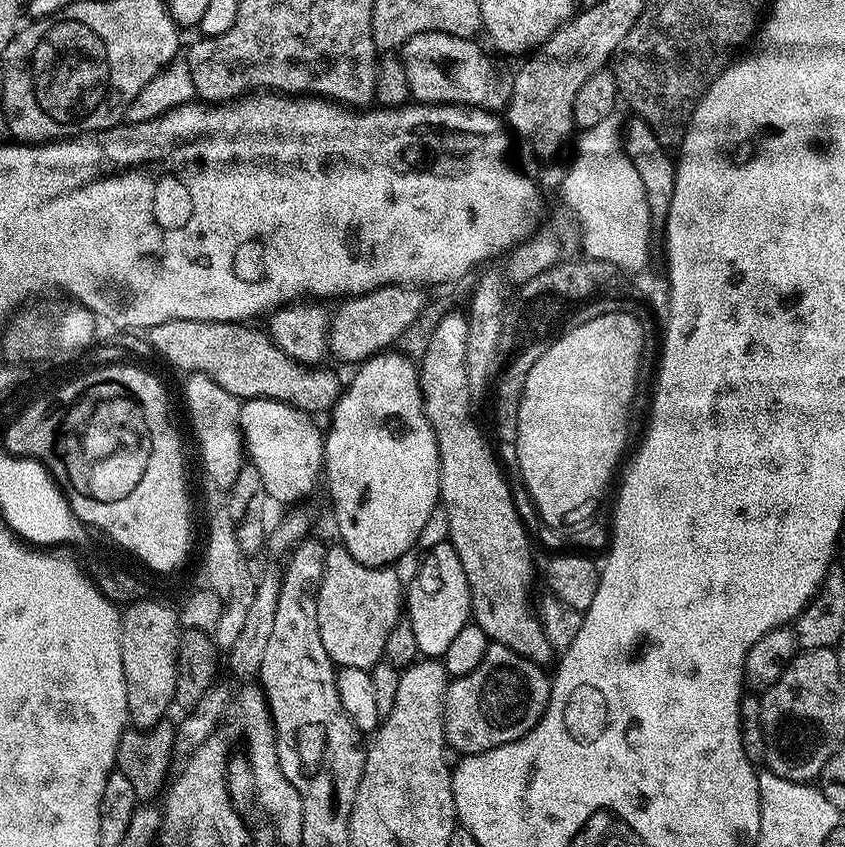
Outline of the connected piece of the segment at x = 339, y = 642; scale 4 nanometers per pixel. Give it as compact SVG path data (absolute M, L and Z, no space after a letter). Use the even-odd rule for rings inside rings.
M342 546L335 547L329 547L324 553L324 573L318 590L318 634L322 634L322 646L326 646L326 654L330 654L333 664L340 668L367 668L371 670L380 660L385 659L386 638L390 635L390 630L394 630L394 626L402 619L402 580L400 584L400 576L395 572L397 570L395 567L371 568L355 560Z

